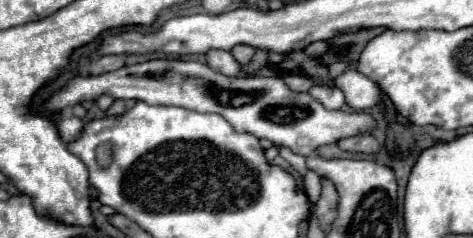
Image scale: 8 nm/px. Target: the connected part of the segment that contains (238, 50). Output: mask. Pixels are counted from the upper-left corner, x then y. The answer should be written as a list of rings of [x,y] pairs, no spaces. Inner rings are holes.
[[[236,45],[230,53],[234,55],[234,59],[240,63],[240,65],[246,65],[250,59],[252,59],[252,55],[254,55],[254,47],[248,47],[248,45]]]

